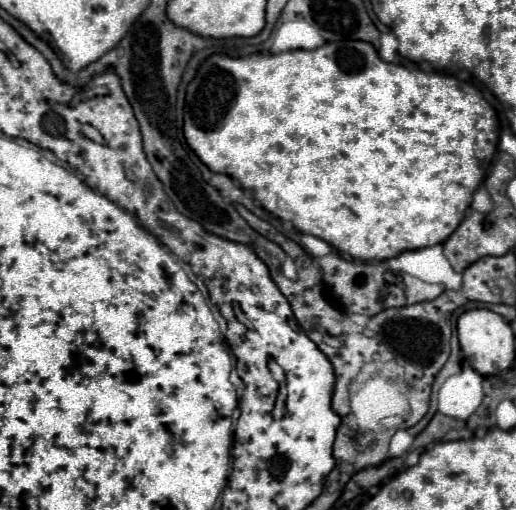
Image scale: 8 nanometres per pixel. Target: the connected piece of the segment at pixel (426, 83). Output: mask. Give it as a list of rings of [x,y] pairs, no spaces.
[[[333,41],[317,49],[305,51],[283,51],[277,55],[209,55],[197,69],[195,77],[187,85],[183,135],[191,151],[205,163],[213,173],[225,173],[241,183],[243,189],[251,191],[261,205],[283,221],[291,221],[301,233],[309,233],[325,239],[339,253],[347,253],[353,259],[391,259],[403,251],[421,249],[443,243],[461,223],[465,211],[471,205],[475,189],[485,179],[487,167],[493,161],[499,143],[499,125],[493,107],[483,99],[481,91],[441,73],[425,73],[421,69],[407,69],[403,65],[385,63],[375,47],[367,41]]]

